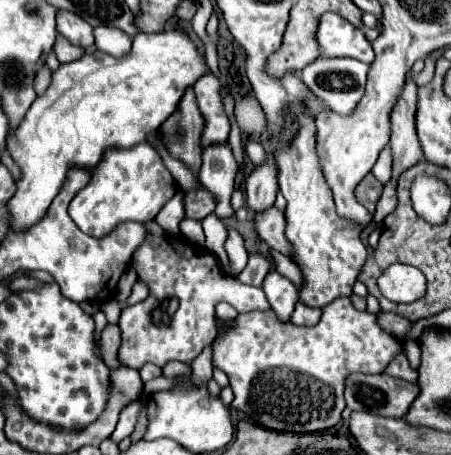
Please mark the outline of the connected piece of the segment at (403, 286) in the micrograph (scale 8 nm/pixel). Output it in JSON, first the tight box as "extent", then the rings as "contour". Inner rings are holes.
{"extent":[378,263,426,302],"contour":[[[394,263],[378,278],[378,288],[390,302],[414,302],[426,294],[426,278],[414,266]]]}

